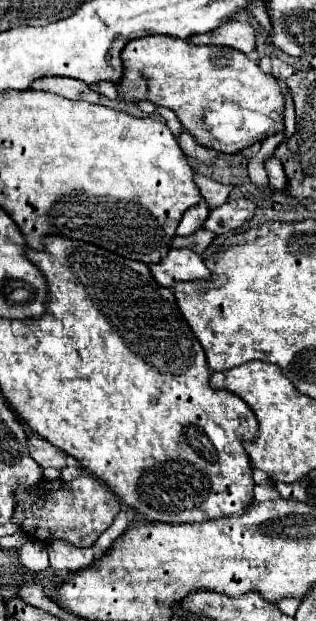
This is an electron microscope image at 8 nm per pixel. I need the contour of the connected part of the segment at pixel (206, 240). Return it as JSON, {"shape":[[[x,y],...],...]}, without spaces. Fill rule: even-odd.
{"shape":[[[202,228],[200,232],[196,232],[196,236],[186,236],[184,240],[180,240],[180,236],[176,236],[176,240],[172,242],[172,248],[190,248],[194,250],[196,254],[204,254],[204,250],[212,244],[212,240],[216,238],[214,232]]]}

